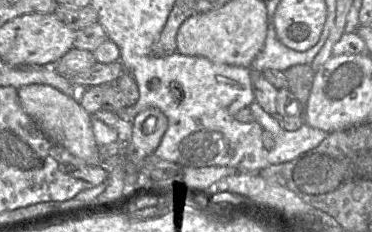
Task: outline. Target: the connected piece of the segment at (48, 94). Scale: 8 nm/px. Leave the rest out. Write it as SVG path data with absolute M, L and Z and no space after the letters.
M44 84L22 86L18 89L18 97L26 114L52 142L88 164L101 165L99 145L95 140L91 125L92 115L87 113L78 101Z

